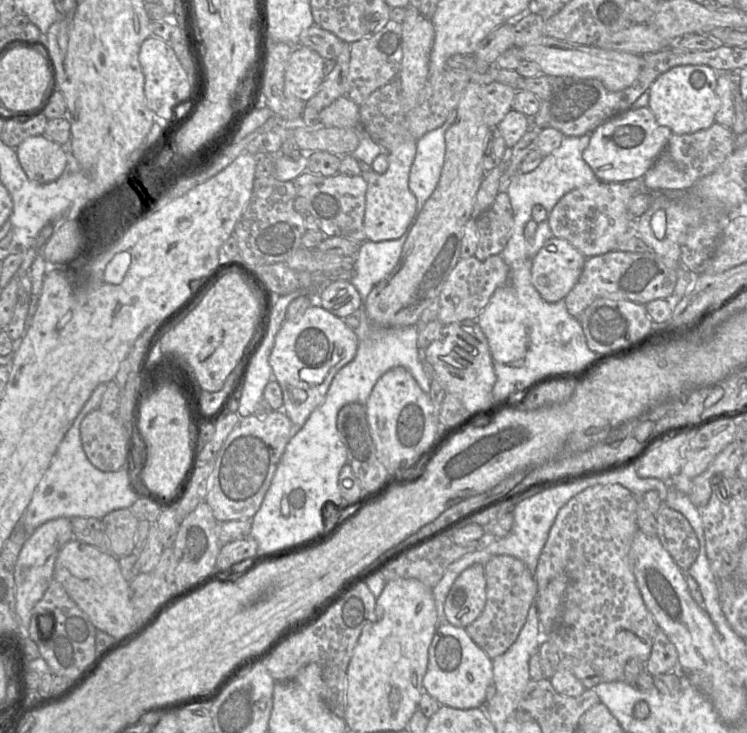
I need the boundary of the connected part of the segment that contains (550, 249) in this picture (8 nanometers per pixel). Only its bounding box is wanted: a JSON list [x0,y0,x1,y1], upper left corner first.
[531,237,586,303]

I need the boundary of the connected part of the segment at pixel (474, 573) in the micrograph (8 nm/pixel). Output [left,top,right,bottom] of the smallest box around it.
[444,564,486,628]

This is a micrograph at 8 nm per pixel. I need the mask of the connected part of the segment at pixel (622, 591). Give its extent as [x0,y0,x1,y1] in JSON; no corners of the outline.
[535,484,658,682]

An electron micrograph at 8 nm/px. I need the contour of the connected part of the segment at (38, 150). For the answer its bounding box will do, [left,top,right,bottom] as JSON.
[16,135,66,183]

